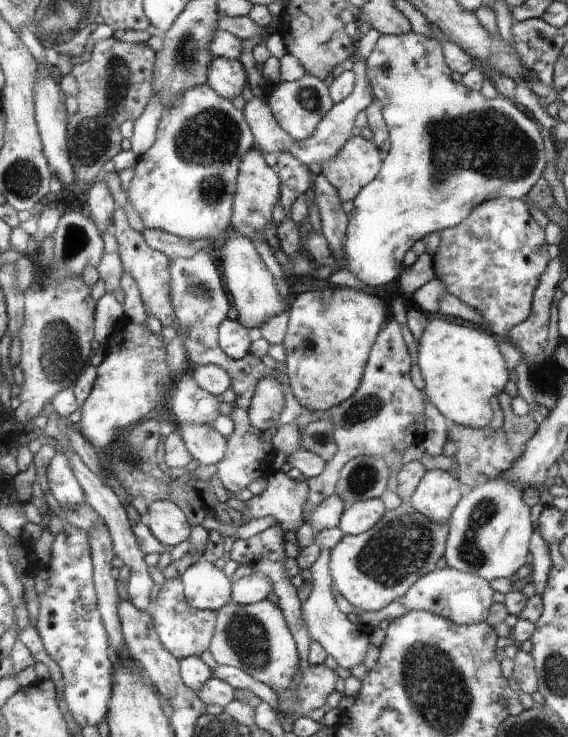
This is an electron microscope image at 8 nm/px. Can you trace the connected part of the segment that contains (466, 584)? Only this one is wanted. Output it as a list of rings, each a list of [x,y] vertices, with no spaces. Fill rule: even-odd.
[[[448,567],[435,568],[431,573],[419,578],[401,599],[407,611],[426,610],[432,614],[438,614],[442,618],[451,619],[457,624],[471,625],[486,623],[490,608],[494,604],[492,596],[494,596],[492,588],[481,576]]]

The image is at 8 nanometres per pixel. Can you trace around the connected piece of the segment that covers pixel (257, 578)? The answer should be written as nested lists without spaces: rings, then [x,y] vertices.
[[[252,573],[241,578],[232,577],[232,602],[249,605],[266,599],[273,586],[266,575]]]

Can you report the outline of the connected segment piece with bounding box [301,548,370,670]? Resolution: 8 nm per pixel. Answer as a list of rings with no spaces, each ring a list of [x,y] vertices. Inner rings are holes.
[[[324,548],[316,562],[308,570],[312,574],[313,588],[306,602],[301,603],[302,620],[304,620],[304,626],[306,626],[311,640],[319,642],[327,654],[336,659],[337,666],[352,670],[358,664],[362,664],[364,656],[368,654],[368,648],[370,648],[369,631],[361,624],[353,624],[348,619],[347,614],[342,613],[336,606],[331,591],[332,577],[330,576],[329,563],[330,550]]]

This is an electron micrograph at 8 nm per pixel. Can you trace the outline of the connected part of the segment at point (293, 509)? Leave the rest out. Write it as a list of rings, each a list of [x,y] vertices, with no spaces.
[[[272,470],[267,474],[267,482],[268,487],[262,494],[244,502],[239,525],[270,516],[278,521],[284,534],[296,533],[306,521],[303,513],[309,494],[307,481],[291,479],[282,471]]]

